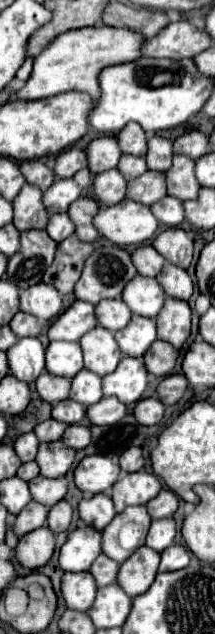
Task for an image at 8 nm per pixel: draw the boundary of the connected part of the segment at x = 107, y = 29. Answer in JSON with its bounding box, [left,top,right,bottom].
[17,24,145,100]

